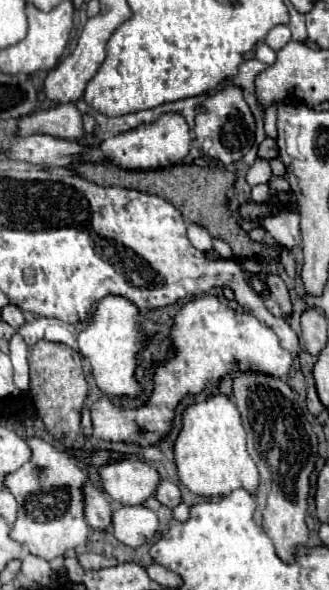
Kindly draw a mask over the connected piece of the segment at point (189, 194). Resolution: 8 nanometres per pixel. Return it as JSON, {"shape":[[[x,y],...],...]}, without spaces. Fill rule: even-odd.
{"shape":[[[101,162],[101,164],[73,164],[71,166],[79,176],[83,176],[85,180],[91,180],[99,186],[117,186],[117,188],[135,188],[135,190],[145,190],[151,192],[155,196],[163,196],[163,200],[175,204],[175,208],[179,208],[179,212],[183,212],[183,218],[187,222],[195,222],[195,224],[203,224],[207,228],[207,232],[215,238],[223,238],[235,258],[239,260],[253,260],[257,256],[259,262],[269,264],[279,260],[279,248],[277,246],[267,246],[263,242],[257,242],[257,254],[255,254],[255,242],[249,238],[249,234],[237,224],[237,220],[233,218],[231,210],[229,210],[229,202],[227,202],[227,192],[233,188],[237,176],[235,172],[227,170],[227,168],[201,168],[195,164],[175,164],[171,168],[163,168],[163,170],[123,170],[117,168],[109,162]],[[207,174],[207,180],[205,180]],[[207,192],[207,196],[205,196]]]}

